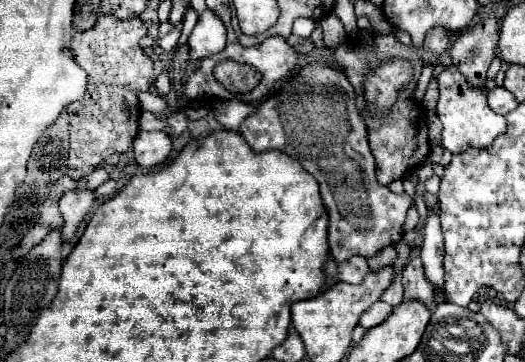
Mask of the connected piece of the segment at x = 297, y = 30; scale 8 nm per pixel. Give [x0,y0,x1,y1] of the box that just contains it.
[293,19,317,37]

